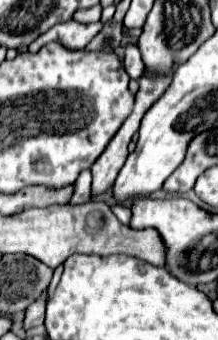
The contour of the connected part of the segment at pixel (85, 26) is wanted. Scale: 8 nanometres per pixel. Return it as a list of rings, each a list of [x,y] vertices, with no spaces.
[[[78,21],[60,23],[56,27],[48,29],[44,35],[40,35],[28,49],[30,49],[30,53],[36,53],[46,43],[58,41],[64,47],[78,51],[78,49],[84,49],[98,31],[100,31],[100,21],[98,23],[78,23]]]

